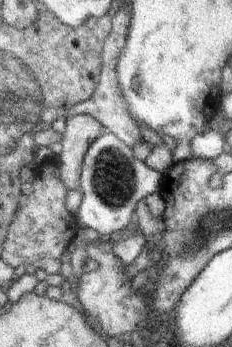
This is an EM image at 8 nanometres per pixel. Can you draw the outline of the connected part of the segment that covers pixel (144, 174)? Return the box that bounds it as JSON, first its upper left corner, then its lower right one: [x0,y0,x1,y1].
[74,131,163,236]

